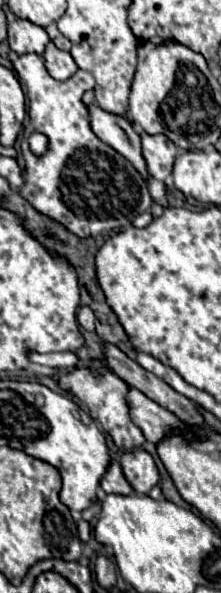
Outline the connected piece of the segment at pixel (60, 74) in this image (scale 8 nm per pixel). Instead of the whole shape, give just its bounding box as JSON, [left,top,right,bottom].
[44,41,76,81]

